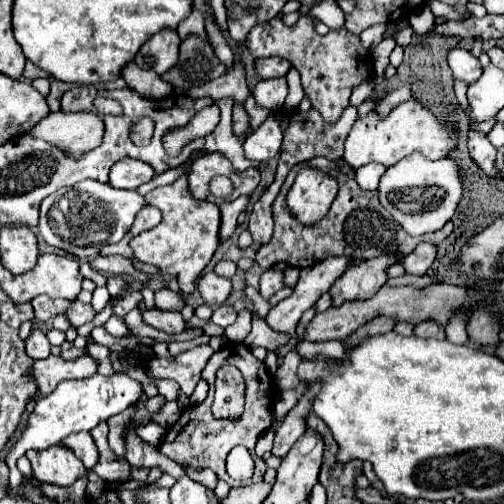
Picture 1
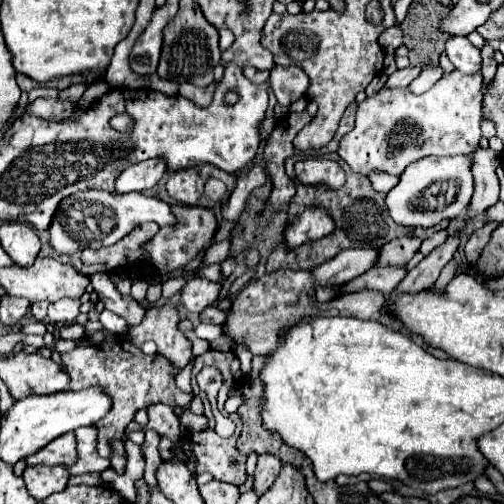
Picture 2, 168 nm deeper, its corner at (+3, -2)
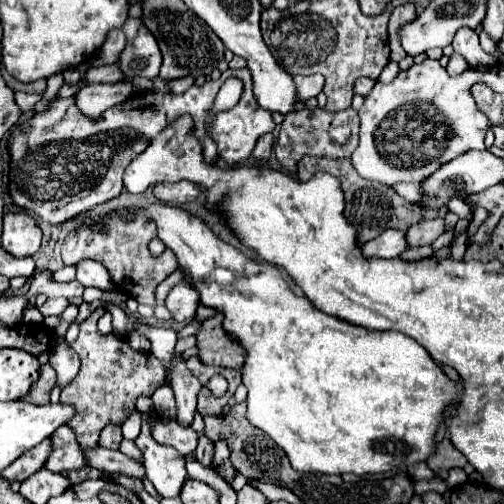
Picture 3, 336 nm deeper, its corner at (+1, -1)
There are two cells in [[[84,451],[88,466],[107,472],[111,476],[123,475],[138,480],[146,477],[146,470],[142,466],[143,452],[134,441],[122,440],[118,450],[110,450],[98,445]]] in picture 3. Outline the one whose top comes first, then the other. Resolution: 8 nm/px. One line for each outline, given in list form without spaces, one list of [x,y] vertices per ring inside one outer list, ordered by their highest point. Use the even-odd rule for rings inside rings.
[[[127,439],[122,440],[118,450],[127,456],[130,456],[133,460],[143,463],[143,452],[141,452],[140,448],[138,448],[134,441]]]
[[[98,445],[90,450],[84,449],[84,451],[88,466],[107,472],[111,476],[123,475],[138,480],[146,477],[146,470],[142,466],[142,462],[133,460],[119,450],[110,450]]]

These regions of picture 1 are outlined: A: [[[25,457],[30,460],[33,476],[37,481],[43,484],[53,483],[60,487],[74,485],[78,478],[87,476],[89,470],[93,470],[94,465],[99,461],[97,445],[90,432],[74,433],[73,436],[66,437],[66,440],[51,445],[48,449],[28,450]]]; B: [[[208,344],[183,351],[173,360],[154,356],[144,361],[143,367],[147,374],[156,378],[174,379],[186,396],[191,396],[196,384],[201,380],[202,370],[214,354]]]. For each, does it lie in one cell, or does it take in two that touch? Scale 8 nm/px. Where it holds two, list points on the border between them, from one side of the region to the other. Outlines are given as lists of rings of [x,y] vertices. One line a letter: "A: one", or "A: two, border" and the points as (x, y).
A: two, border (59, 443), (67, 446), (88, 470)
B: one

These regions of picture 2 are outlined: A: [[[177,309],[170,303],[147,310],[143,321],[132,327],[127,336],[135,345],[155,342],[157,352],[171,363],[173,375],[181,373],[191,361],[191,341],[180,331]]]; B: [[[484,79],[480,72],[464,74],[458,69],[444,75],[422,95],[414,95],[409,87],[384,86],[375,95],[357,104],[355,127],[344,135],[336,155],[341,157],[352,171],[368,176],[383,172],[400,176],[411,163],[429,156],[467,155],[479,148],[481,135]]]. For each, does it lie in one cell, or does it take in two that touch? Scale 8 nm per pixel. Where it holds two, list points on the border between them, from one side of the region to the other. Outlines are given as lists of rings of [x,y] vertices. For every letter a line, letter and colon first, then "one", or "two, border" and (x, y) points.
A: one
B: one

